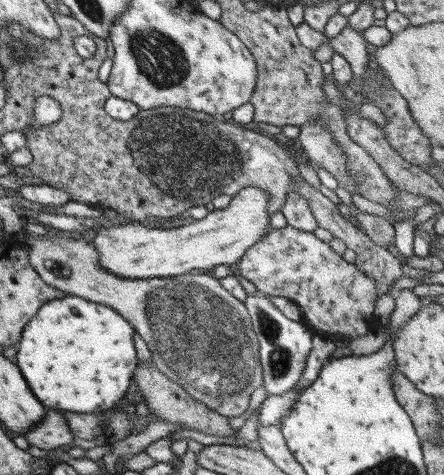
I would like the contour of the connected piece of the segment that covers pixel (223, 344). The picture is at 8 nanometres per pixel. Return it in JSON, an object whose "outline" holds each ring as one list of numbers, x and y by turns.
{"outline":[[51,231,51,234,43,234,43,236,34,236,33,234,29,234,29,232,27,233,27,237,24,238,24,240,26,240,24,241,24,251,27,253,28,264,32,266,32,270,38,274,38,278,42,280,44,284,48,284,48,286,52,286,52,288,56,288,56,290,60,290,66,295,76,296,80,299,85,299,89,302,102,304,108,308,114,309,114,312,117,312,120,317,124,318,126,323,129,323,134,332,140,336,142,341,145,342,147,349,151,352,151,360,155,364,155,367,164,376,166,376,166,378,169,378,171,381,178,384,178,386,180,386,191,398,204,404,210,410,217,412,220,416,229,417,240,416,240,414,248,408,250,395,254,390,260,387,260,384,262,384,263,374,259,362,259,346,254,334,252,333,251,321,246,307,244,307,243,303,240,303,240,301,232,297,230,293,226,292,226,290,224,290,224,288,219,284,219,280,214,279,211,273,185,273,174,277,142,280,118,278,118,276,106,272,104,268,100,268,100,264,98,264,98,252,96,252,96,249,90,242,87,243,86,240,84,241,82,238,66,238,60,235,58,231,56,233]]}

